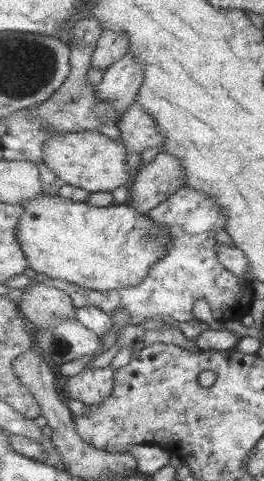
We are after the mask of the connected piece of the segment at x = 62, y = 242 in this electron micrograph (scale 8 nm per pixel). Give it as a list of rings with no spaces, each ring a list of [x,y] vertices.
[[[44,192],[35,199],[22,202],[22,205],[25,214],[17,224],[17,239],[29,259],[29,268],[51,279],[65,280],[92,290],[106,292],[138,286],[148,276],[153,264],[165,256],[167,246],[173,239],[165,224],[154,222],[148,214],[142,214],[128,201],[121,205],[97,207]]]

